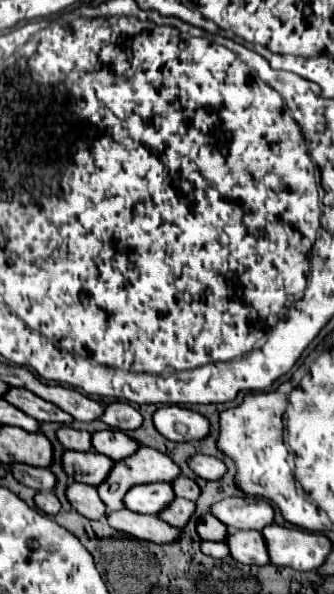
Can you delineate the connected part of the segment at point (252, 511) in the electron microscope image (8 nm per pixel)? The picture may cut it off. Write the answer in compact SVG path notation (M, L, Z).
M225 498L213 504L211 512L237 530L263 530L275 518L273 506L263 498Z

